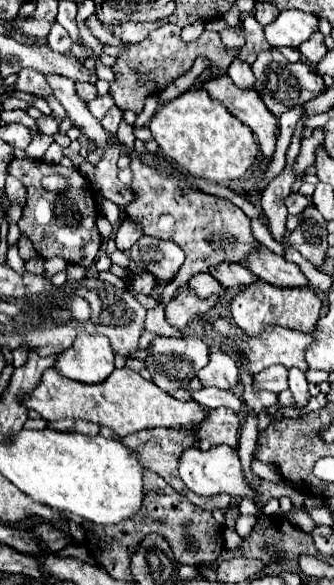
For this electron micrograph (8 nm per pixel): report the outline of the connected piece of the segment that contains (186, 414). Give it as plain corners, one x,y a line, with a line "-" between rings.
50,367
44,371
40,385
30,395
26,395
24,405
28,409
38,411
46,421
84,419
90,423
106,425
120,439
142,429
200,425
206,419
206,407
202,407
200,403
174,399
154,383
146,381
140,373
130,369
116,369
104,383
84,385
78,381
70,381
54,367

